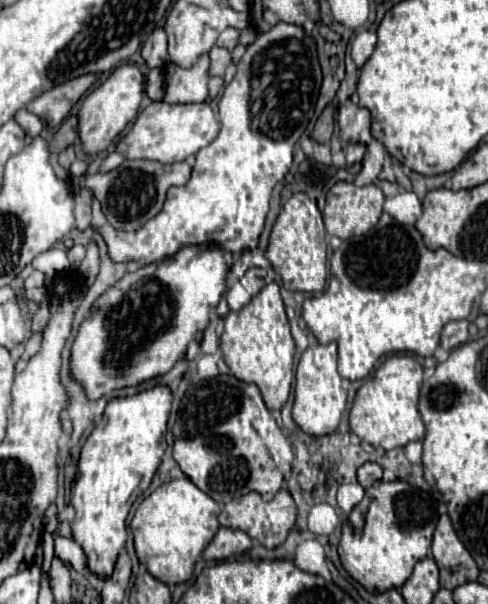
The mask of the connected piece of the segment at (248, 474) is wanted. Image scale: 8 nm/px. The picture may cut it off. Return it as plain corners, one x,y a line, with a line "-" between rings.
219,374
211,380
197,380
189,384
179,404
179,416
173,426
173,436
173,458
179,468
199,490
203,490
219,504
227,504
235,498
245,496
247,492
259,492
265,500
271,500
279,492
283,478
291,472
293,446
263,404
259,388
255,384
245,384
229,374

